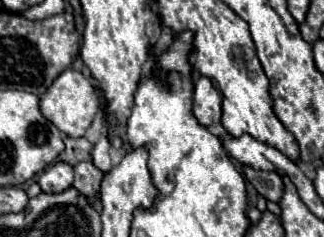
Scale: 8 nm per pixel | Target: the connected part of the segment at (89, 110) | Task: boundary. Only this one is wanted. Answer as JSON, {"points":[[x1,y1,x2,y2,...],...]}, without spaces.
{"points":[[65,69,41,97,41,113,65,135,83,137,99,111,99,95,89,77,75,69]]}

